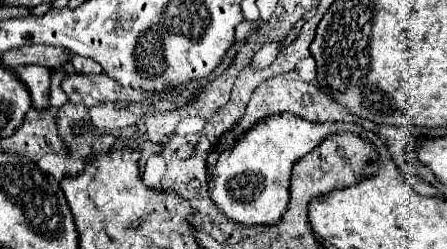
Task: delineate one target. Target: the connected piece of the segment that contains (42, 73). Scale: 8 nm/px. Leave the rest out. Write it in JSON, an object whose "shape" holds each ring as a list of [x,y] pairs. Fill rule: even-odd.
{"shape":[[[24,66],[16,70],[20,82],[28,88],[32,96],[32,108],[46,110],[50,108],[50,70],[40,66]]]}

